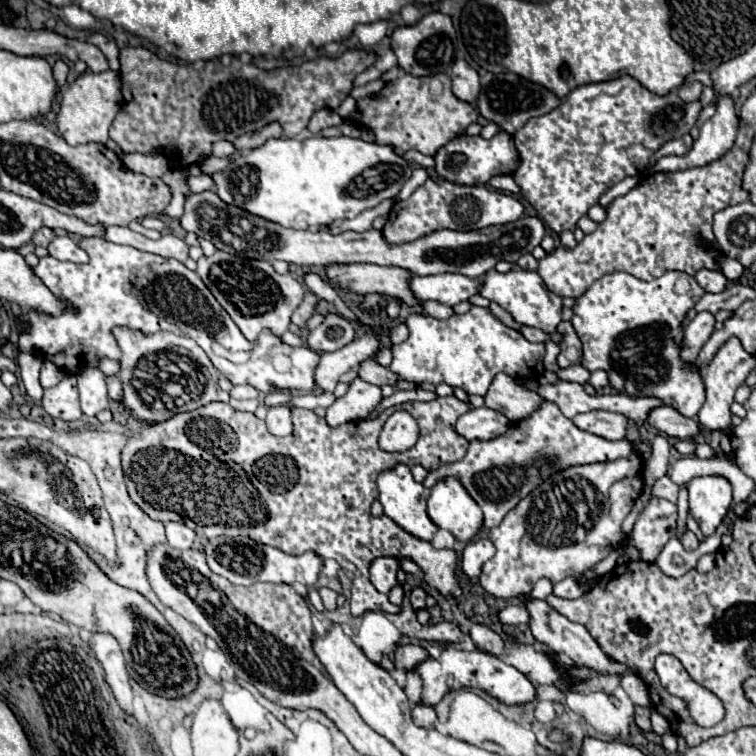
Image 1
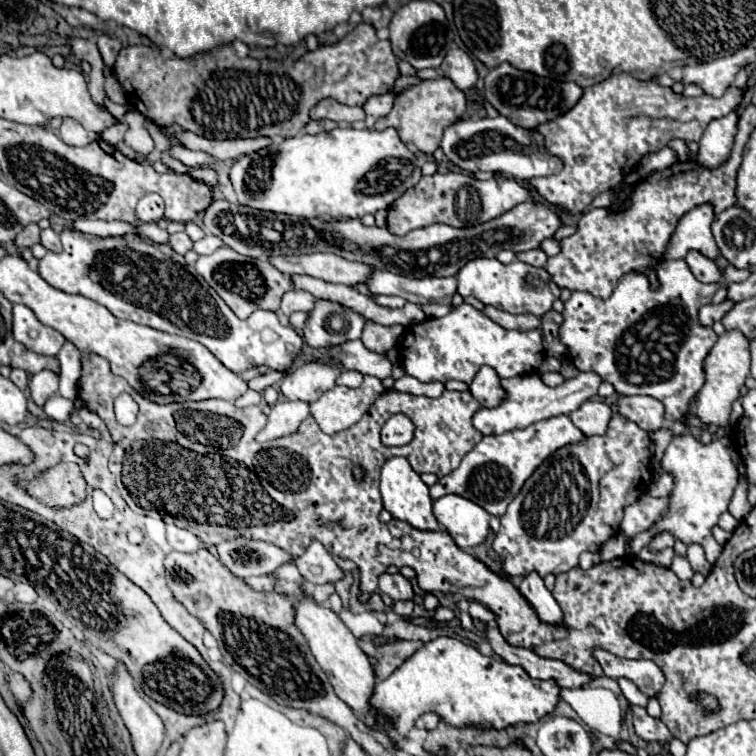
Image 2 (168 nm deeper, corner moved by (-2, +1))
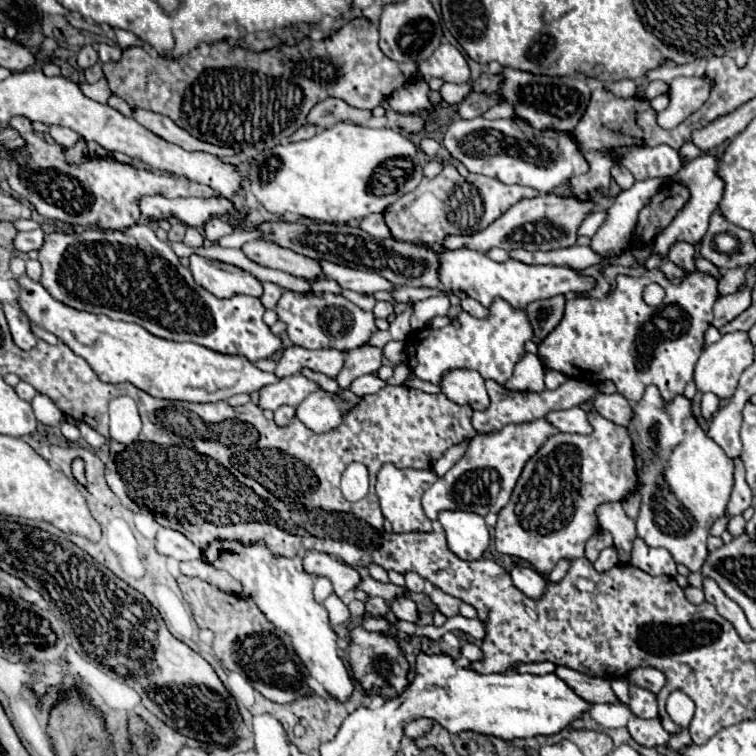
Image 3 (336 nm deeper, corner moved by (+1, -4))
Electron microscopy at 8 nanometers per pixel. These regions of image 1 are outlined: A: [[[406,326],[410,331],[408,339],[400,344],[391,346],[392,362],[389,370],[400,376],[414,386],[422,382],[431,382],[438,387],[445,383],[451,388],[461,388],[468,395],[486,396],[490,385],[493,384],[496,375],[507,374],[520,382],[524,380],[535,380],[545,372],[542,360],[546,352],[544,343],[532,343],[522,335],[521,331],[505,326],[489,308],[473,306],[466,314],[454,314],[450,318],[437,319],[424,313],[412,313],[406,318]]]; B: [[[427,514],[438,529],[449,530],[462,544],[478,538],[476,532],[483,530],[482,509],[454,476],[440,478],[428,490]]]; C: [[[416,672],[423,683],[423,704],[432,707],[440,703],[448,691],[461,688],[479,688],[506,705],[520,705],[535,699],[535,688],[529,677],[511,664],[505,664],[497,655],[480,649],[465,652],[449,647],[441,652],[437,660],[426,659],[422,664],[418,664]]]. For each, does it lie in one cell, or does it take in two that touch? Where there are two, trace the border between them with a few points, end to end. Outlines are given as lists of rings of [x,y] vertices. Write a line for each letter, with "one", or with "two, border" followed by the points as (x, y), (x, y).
A: one
B: one
C: one

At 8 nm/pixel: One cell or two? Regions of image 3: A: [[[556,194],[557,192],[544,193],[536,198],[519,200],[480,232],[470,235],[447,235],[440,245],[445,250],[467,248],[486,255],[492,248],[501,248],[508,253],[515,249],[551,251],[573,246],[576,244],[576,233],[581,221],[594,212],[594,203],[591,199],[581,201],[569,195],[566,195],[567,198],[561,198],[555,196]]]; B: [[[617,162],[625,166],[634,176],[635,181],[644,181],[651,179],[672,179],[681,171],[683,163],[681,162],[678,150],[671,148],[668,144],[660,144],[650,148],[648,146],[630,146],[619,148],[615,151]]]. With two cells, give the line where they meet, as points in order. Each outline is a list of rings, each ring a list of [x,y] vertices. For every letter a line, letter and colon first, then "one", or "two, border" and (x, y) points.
A: one
B: one

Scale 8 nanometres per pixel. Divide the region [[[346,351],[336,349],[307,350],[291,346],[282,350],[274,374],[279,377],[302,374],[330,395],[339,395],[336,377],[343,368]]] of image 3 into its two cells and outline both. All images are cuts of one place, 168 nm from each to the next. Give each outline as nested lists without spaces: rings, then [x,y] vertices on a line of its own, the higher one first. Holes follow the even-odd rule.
[[[294,345],[282,350],[274,374],[282,378],[300,374],[302,369],[308,369],[336,379],[343,368],[345,355],[346,351],[336,349],[307,350]]]
[[[302,369],[300,373],[313,380],[320,389],[329,392],[330,395],[339,395],[340,388],[333,377],[325,376],[325,374],[320,374],[320,372],[312,372],[312,370],[308,369]]]

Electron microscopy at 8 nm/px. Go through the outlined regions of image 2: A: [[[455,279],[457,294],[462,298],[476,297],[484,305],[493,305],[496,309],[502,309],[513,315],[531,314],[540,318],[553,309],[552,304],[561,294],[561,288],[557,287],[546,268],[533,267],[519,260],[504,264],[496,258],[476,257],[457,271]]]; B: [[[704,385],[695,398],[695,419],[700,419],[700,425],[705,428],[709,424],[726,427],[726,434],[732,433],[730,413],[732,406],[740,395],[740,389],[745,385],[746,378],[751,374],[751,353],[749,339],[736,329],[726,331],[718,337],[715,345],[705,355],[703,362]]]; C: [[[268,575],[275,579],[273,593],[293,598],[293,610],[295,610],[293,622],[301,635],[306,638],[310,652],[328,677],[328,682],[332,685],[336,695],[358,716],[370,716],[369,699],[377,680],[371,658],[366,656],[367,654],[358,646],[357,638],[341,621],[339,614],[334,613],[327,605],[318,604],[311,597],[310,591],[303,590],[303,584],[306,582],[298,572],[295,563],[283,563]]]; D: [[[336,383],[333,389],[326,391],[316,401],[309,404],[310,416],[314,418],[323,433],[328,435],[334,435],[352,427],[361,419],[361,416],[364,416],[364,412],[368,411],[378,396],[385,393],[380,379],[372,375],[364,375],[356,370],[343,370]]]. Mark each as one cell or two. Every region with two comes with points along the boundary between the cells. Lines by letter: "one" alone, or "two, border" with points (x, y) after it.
A: one
B: one
C: one
D: two, border (365, 375), (358, 386), (337, 385)

